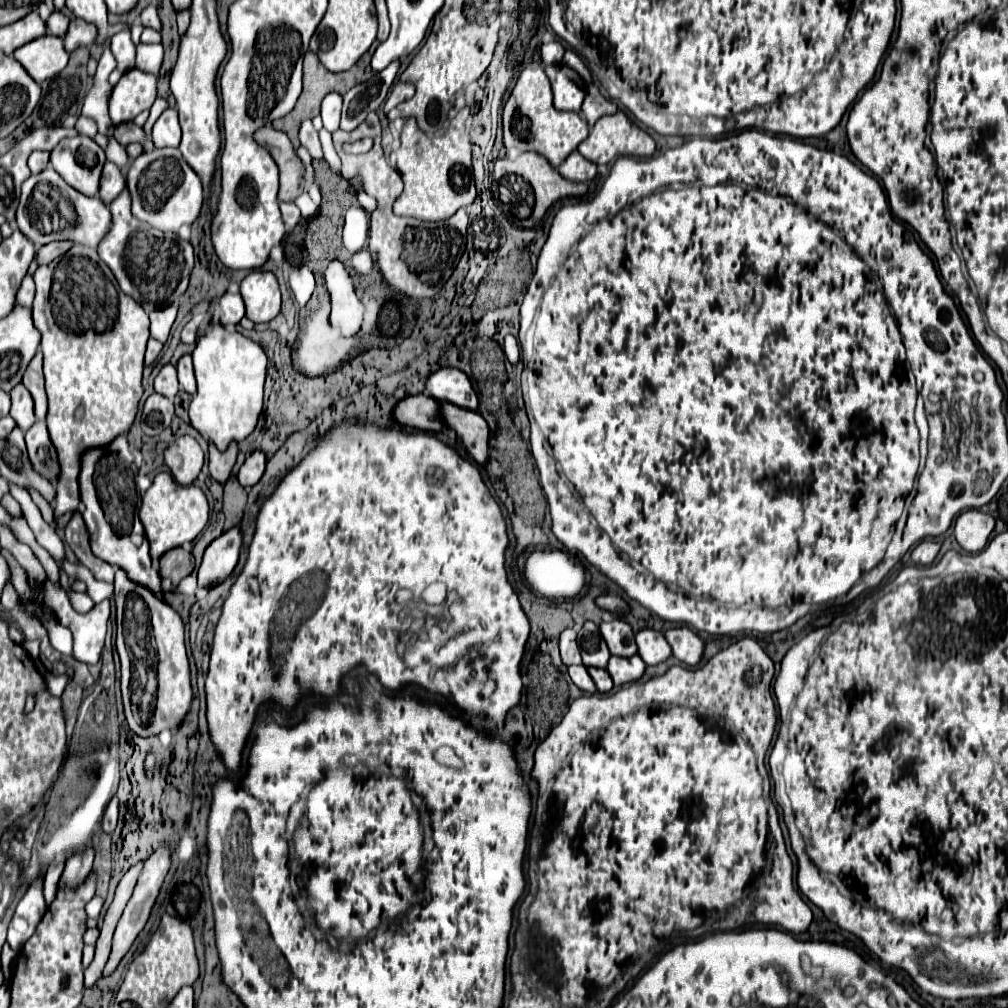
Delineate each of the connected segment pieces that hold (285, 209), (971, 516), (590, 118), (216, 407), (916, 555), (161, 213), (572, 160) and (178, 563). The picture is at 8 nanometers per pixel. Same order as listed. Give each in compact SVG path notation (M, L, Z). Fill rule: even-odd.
M281 202L281 214L283 214L285 228L291 232L291 230L297 226L299 218L301 218L301 214L299 214L299 208L297 208L293 202Z
M979 510L961 512L955 520L955 538L967 552L981 552L995 528L995 518Z
M589 86L587 90L587 96L585 96L585 102L583 102L583 108L581 108L585 120L589 126L593 126L601 116L605 114L613 114L617 112L617 104L607 100L597 86Z
M213 324L211 330L201 334L197 340L197 348L193 352L193 366L197 378L197 392L189 406L191 426L207 442L215 444L217 450L225 450L231 442L245 440L255 430L259 414L263 410L263 384L265 384L265 366L267 366L267 356L263 348L235 330L227 330L221 324Z
M923 540L923 542L919 542L917 548L911 552L911 560L913 560L915 564L919 564L919 566L929 566L929 564L933 564L939 548L941 548L941 546L939 546L937 542L933 542L933 540Z
M153 148L137 156L127 174L133 198L133 214L165 232L177 232L183 224L193 224L201 212L203 186L195 170L183 160L179 148Z
M577 150L571 152L565 162L559 166L559 172L563 174L563 178L567 180L575 180L575 182L587 182L591 178L595 178L597 174L597 166L589 160L585 160Z
M173 548L165 552L159 560L159 574L161 578L169 580L173 586L177 586L185 576L193 572L195 560L193 554L187 552L185 548Z

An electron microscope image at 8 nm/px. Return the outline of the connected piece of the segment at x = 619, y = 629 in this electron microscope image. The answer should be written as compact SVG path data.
M613 618L611 622L601 622L599 630L613 656L633 656L637 652L635 634L625 620Z

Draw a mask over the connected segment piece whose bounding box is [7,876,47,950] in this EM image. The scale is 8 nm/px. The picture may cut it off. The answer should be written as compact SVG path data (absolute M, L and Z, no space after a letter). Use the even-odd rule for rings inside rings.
M39 876L25 890L23 898L15 908L13 920L9 924L7 942L13 950L21 950L21 946L27 942L27 938L35 932L37 924L41 922L45 910L47 910L47 904L43 898L43 876Z

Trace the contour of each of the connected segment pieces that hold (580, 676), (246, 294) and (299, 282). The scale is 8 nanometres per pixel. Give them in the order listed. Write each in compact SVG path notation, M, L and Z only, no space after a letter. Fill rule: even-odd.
M569 666L569 676L573 680L573 684L583 690L583 692L589 692L589 694L595 694L597 688L595 688L595 682L591 680L589 672L585 666Z
M255 270L241 282L241 296L247 308L247 318L255 324L273 320L281 310L281 292L277 278L271 272Z
M303 264L299 268L293 268L293 272L289 274L289 284L291 284L291 290L293 290L299 306L305 306L315 290L315 278L313 278L313 272L309 270L309 266Z

